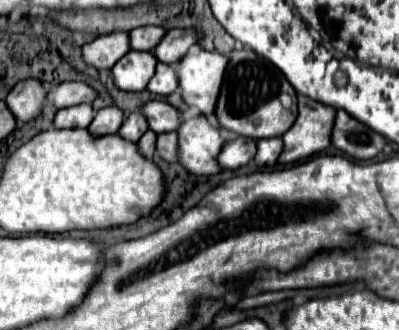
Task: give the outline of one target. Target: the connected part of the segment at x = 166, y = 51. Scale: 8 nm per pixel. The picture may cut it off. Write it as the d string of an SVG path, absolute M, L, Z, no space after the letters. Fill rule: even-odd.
M167 31L151 53L157 61L169 65L177 63L177 59L181 59L181 55L185 55L193 45L197 45L197 39L193 39L193 31Z

